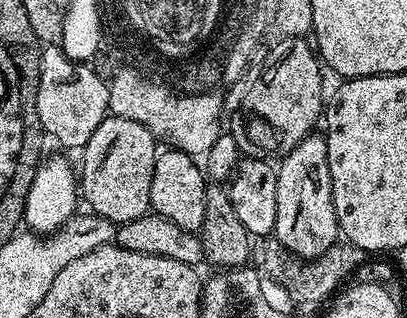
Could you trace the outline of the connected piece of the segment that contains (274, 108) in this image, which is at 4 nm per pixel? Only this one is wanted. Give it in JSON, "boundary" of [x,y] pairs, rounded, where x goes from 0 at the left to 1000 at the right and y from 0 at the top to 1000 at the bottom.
{"boundary":[[[747,116],[686,119],[668,145],[666,167],[649,182],[646,217],[607,289],[607,327],[627,349],[629,371],[649,390],[649,403],[636,403],[629,415],[575,418],[587,475],[600,494],[619,491],[654,506],[693,497],[722,472],[752,428],[776,412],[774,387],[781,377],[786,387],[799,352],[791,223],[796,217],[776,154]]]}

